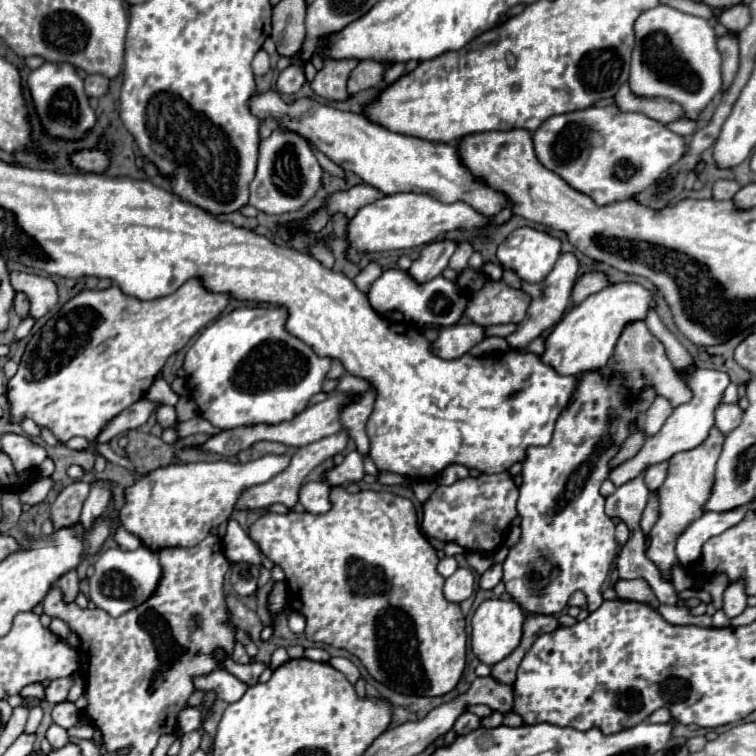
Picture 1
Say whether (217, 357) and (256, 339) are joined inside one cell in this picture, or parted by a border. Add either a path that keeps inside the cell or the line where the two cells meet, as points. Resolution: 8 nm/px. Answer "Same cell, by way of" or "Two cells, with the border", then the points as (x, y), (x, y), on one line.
Same cell, by way of (224, 341)

